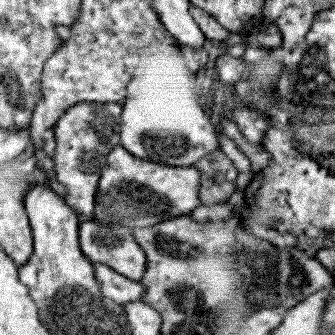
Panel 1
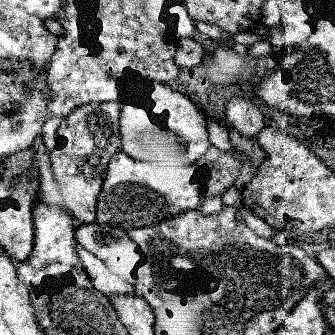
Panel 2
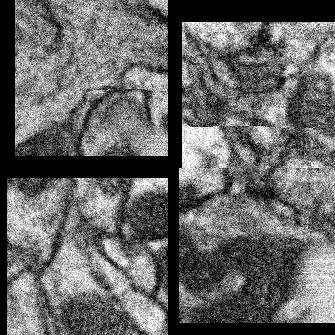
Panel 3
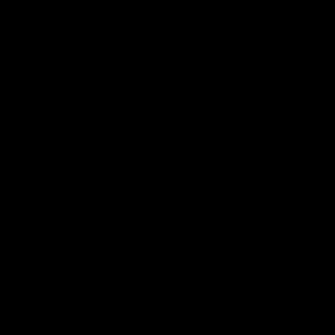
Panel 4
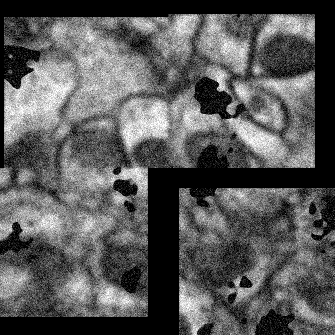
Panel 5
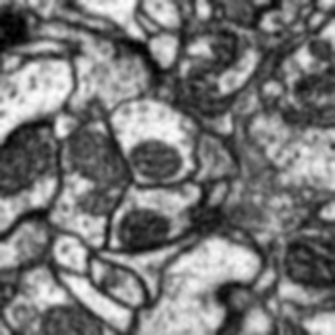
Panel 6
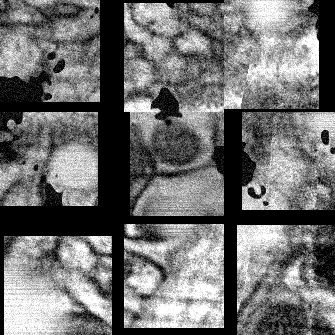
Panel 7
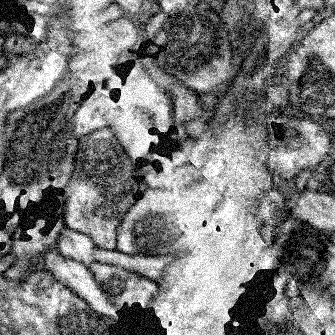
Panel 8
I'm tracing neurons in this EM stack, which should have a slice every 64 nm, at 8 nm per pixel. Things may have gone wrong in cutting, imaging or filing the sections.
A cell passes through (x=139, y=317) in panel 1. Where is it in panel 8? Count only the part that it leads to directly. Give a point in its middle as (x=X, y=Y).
(x=75, y=275)

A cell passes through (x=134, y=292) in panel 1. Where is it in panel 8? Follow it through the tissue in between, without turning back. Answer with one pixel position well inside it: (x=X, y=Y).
(x=74, y=246)

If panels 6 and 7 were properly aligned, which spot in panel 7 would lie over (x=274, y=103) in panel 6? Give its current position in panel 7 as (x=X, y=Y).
(x=273, y=103)

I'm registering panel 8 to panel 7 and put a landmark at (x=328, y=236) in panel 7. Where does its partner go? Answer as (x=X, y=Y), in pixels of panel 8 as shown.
(x=287, y=229)

